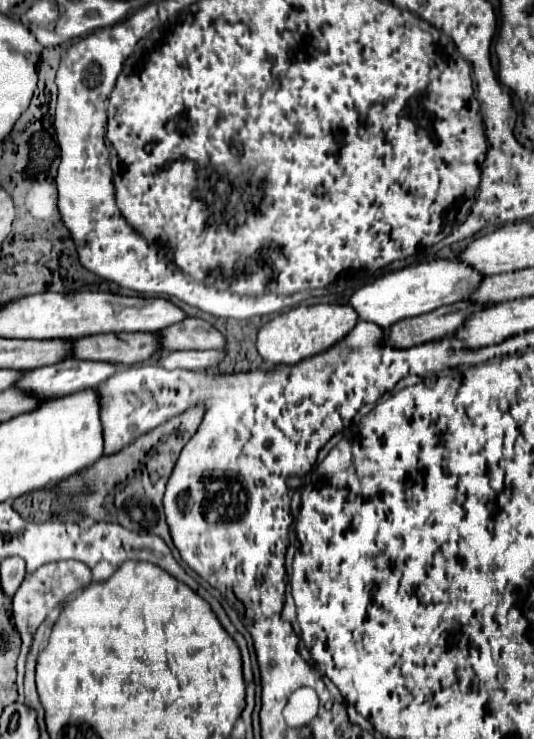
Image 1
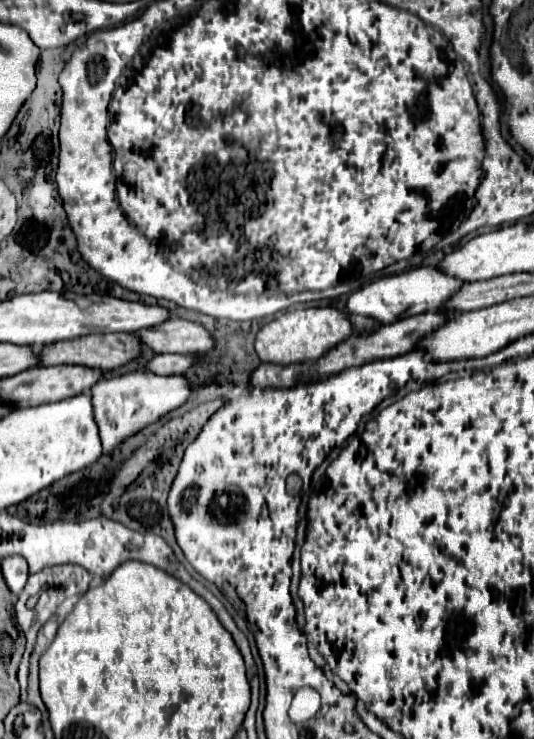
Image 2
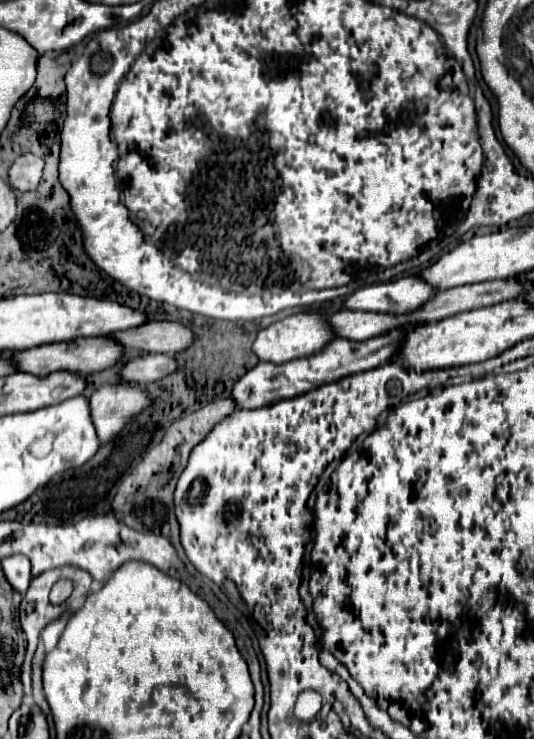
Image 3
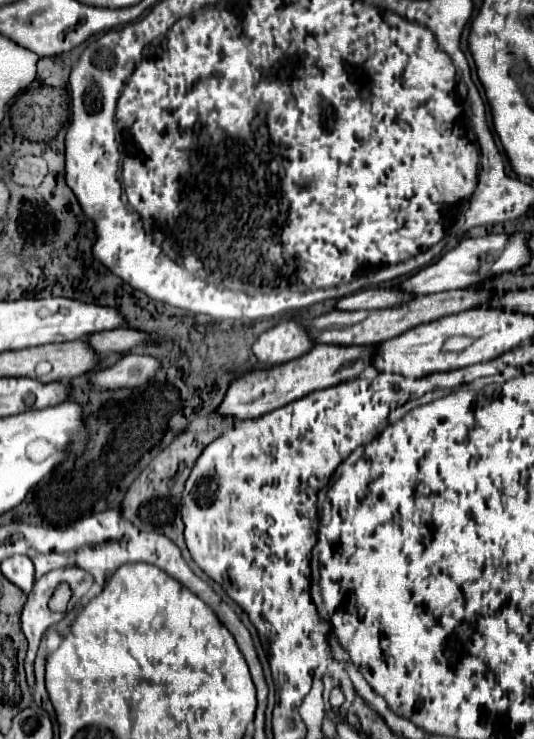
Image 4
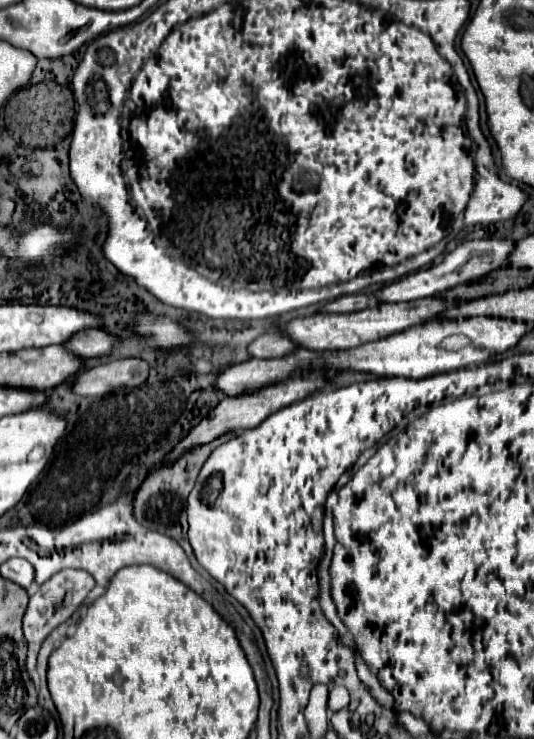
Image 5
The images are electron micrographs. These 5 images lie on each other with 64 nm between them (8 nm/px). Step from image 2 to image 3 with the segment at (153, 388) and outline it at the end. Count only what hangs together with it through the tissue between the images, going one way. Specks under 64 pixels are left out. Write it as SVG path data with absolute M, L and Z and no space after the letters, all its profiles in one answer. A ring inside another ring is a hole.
M140 384L102 386L90 398L92 420L100 442L108 442L120 432L124 422L148 406L148 394Z

